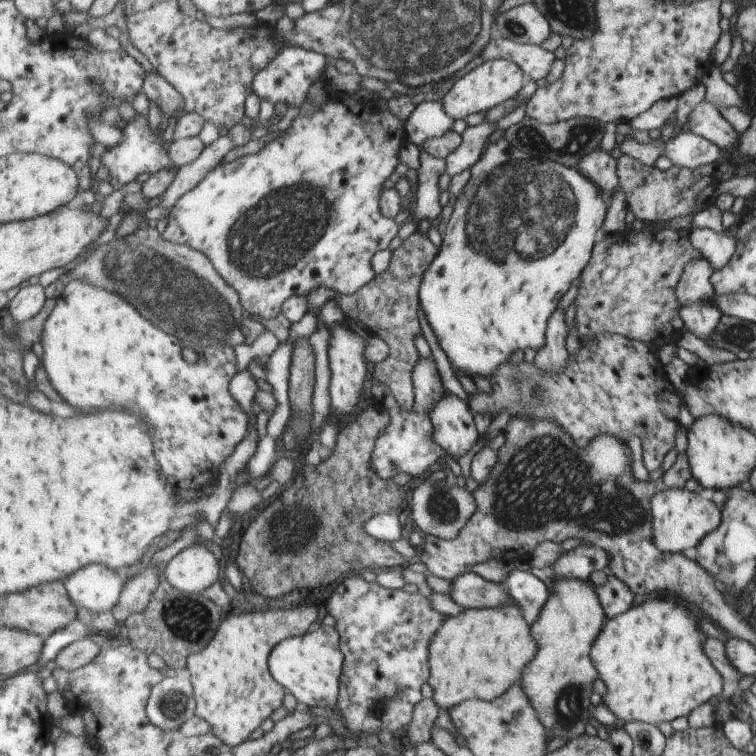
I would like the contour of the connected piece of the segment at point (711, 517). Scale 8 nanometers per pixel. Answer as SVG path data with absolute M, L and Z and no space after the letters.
M672 488L656 494L651 502L651 512L655 546L664 554L697 548L709 533L721 526L718 506L712 500L706 500L698 496L698 493L685 489Z

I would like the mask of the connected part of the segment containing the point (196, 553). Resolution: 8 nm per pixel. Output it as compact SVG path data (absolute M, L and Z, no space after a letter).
M198 541L193 546L186 546L168 565L165 573L169 582L178 590L186 593L202 594L208 588L212 588L220 576L216 554L206 544L200 544Z

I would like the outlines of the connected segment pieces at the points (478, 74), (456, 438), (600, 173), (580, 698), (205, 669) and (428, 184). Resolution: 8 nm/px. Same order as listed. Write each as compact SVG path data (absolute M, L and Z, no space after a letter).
M510 60L483 61L466 76L458 79L440 103L444 112L454 121L464 119L464 116L472 112L487 112L522 92L522 78L522 68Z
M446 394L435 406L431 419L434 422L433 438L448 456L458 459L466 454L476 438L476 426L472 412L464 400L456 394Z
M597 148L591 154L584 156L574 168L594 182L600 190L611 195L619 189L616 164L617 160L610 153Z
M558 578L553 583L548 600L538 620L530 629L532 638L538 644L538 653L535 660L525 669L521 687L526 692L531 706L538 712L538 718L542 720L543 726L547 728L549 738L565 737L567 741L571 741L580 738L585 733L584 726L590 722L590 696L594 692L594 682L599 678L599 672L591 662L590 655L596 638L603 631L607 616L604 614L599 595L596 594L594 585L589 580Z
M304 604L288 610L267 609L228 616L220 624L220 634L208 650L194 654L189 663L197 700L197 716L210 722L212 733L228 748L243 745L244 740L282 706L284 687L272 678L268 660L271 651L290 636L303 636L314 626L318 608Z
M422 148L420 154L420 169L418 171L418 189L412 220L420 224L422 220L432 222L443 210L440 204L439 178L447 172L444 158L434 158Z

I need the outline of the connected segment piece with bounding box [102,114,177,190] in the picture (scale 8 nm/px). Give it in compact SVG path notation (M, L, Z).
M137 114L132 122L123 127L123 131L122 142L112 148L107 148L106 153L102 156L102 166L110 168L110 172L112 172L111 184L115 190L121 190L124 186L136 182L142 174L155 174L177 167L172 161L169 150L164 148L164 130L160 127L152 130L148 116Z

